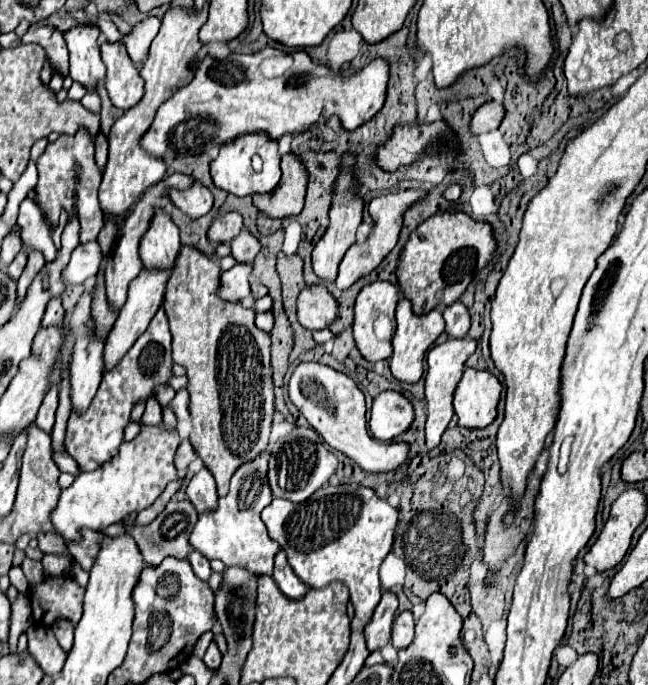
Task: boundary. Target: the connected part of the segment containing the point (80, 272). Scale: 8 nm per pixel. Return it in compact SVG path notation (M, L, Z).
M97 242L79 244L71 254L71 260L65 268L63 278L69 284L83 284L85 280L97 276L101 260L103 260L103 252Z

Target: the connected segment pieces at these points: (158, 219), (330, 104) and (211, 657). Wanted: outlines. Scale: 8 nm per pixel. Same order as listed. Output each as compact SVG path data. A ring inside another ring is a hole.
M157 212L141 240L139 256L145 268L173 268L179 254L179 228L167 212Z
M267 50L255 52L255 54L235 54L231 52L225 60L217 60L213 56L205 56L203 60L195 62L191 66L193 70L193 80L189 86L181 88L171 96L157 112L151 128L143 134L141 138L141 148L149 152L151 156L155 154L157 158L169 162L173 158L183 158L189 154L201 154L207 148L221 146L241 134L247 132L261 132L265 130L269 138L281 138L285 132L289 134L299 134L307 130L311 124L319 120L321 114L325 118L337 116L347 130L355 130L369 118L373 118L383 102L385 102L385 88L387 88L387 78L389 78L389 66L385 60L377 58L371 64L367 64L363 70L351 74L349 78L343 78L339 72L333 72L331 68L323 64L313 64L309 54L305 50L295 50L295 52L281 52L273 50L273 58L285 58L289 64L285 66L285 72L281 76L271 76L267 78L261 72L261 62L267 58Z
M215 640L211 642L211 646L207 648L207 654L205 654L205 664L209 666L209 668L217 668L219 664L221 664L221 652L219 652L219 648L217 648L217 644L215 644Z

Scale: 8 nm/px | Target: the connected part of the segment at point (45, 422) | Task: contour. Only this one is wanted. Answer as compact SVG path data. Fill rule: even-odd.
M51 388L51 390L45 394L45 400L43 400L43 404L41 404L41 408L39 408L39 414L37 414L37 418L35 418L37 428L41 428L41 430L47 432L47 434L51 434L51 430L53 430L57 404L59 404L59 390L57 390L57 388Z

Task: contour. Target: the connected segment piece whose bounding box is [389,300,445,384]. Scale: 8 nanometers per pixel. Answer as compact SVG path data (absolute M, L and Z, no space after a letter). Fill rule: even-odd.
M399 300L399 304L397 304L397 330L395 330L395 336L393 336L393 356L389 360L391 372L397 380L411 382L411 384L419 382L419 378L423 376L425 354L427 354L429 346L433 346L437 336L443 332L443 328L445 328L445 322L443 322L439 308L433 308L425 316L417 316L413 312L409 300Z

